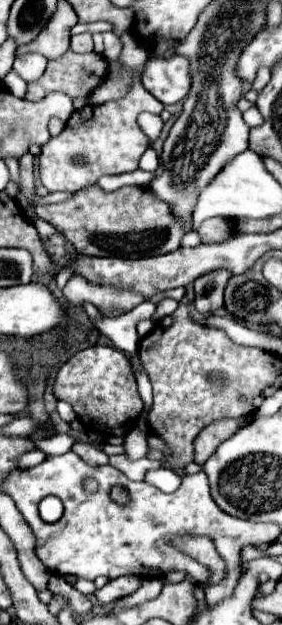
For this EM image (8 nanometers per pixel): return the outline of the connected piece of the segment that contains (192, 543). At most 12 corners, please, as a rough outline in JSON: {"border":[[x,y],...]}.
{"border":[[176,536],[171,543],[212,571],[225,577],[226,563],[209,537]]}

